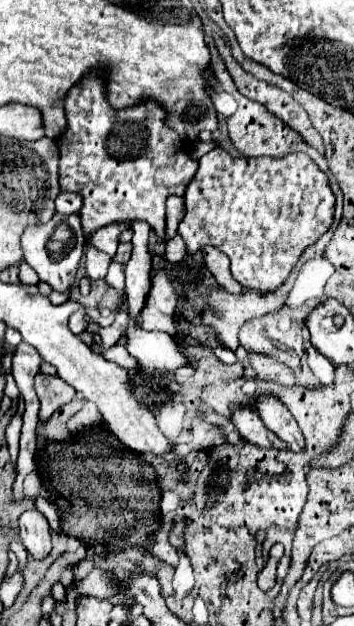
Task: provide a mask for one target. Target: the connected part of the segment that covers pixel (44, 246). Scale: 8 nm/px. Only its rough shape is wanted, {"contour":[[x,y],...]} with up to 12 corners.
{"contour":[[68,218],[22,236],[24,260],[56,292],[72,292],[82,258],[80,226],[72,224],[70,244],[50,244]]}

